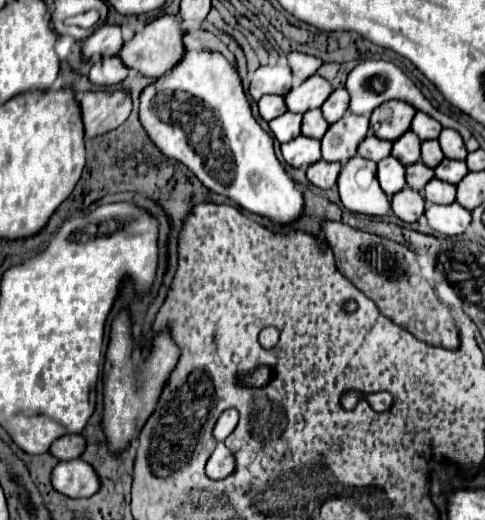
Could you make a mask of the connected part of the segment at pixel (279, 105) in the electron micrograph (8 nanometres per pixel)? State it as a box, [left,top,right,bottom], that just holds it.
[258,96,288,122]

